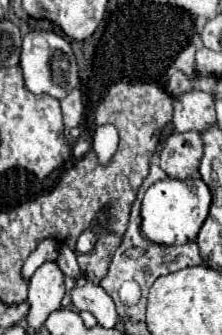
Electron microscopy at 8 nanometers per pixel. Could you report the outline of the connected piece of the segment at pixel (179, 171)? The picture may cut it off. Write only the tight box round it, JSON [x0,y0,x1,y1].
[160,132,202,180]

